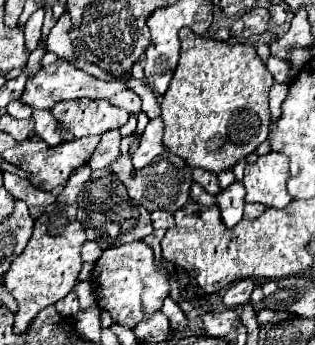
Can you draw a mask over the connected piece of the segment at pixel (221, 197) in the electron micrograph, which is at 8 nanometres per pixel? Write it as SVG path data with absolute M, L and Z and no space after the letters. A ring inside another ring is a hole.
M234 182L226 190L220 190L216 194L216 204L220 208L220 216L224 226L234 228L242 220L242 210L244 210L244 186L240 182Z

